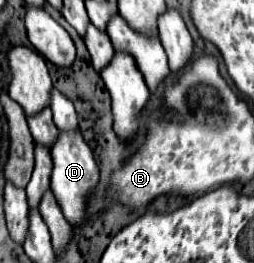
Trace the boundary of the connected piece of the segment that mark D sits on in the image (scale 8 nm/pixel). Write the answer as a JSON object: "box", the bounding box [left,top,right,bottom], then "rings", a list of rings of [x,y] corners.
{"box":[51,130,99,224],"rings":[[[61,130],[51,146],[51,160],[53,160],[53,172],[51,172],[53,194],[57,196],[57,202],[61,204],[61,210],[65,212],[69,224],[81,224],[87,206],[85,194],[99,182],[99,168],[93,160],[93,152],[85,144],[79,130]]]}

